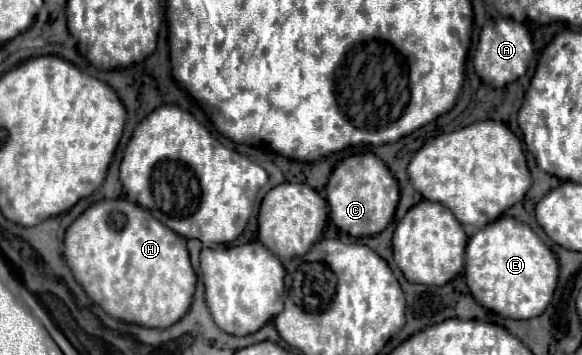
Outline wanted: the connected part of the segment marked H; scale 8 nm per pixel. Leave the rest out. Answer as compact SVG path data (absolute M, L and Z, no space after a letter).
M127 198L89 206L67 228L63 254L87 296L117 320L169 328L191 304L197 276L189 262L187 240Z

